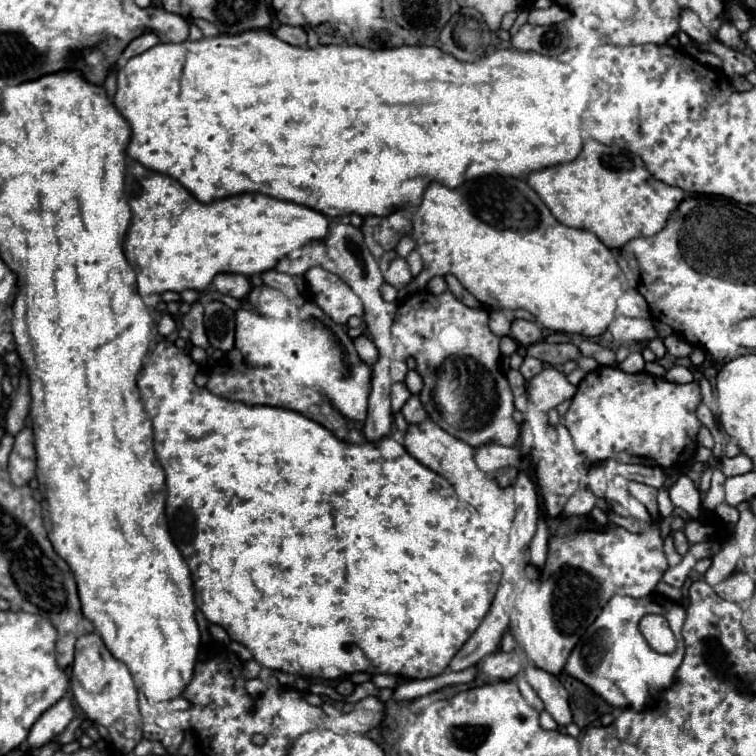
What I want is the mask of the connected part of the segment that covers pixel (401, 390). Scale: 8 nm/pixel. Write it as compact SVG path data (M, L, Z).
M393 383L393 389L391 389L391 409L393 411L401 411L401 407L405 405L405 401L409 397L411 397L411 393L405 387L405 383Z

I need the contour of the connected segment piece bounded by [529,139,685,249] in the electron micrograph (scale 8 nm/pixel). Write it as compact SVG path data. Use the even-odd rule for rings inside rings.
M593 139L585 141L583 157L531 173L529 185L541 195L559 223L595 233L609 249L623 247L635 237L659 233L669 213L685 197L683 189L657 181L637 155Z

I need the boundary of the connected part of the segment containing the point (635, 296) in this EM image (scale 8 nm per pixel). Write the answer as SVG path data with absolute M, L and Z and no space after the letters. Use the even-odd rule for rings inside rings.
M629 289L627 293L623 293L617 301L617 315L625 315L625 317L649 317L649 305L645 301L643 295L639 295L635 289Z

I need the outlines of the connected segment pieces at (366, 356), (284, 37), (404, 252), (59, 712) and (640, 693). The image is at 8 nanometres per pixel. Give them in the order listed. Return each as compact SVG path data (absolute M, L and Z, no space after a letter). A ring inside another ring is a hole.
M359 335L359 337L355 339L355 349L357 349L359 357L361 357L367 365L373 365L373 363L377 361L377 357L379 357L375 343L373 343L367 335Z
M281 25L281 27L275 31L275 35L277 35L281 41L289 43L289 45L297 45L297 47L305 47L305 45L307 45L307 33L305 33L305 29L301 29L301 27Z
M411 235L401 237L401 241L399 241L399 243L397 243L397 247L395 247L395 251L397 251L397 255L399 255L399 257L407 257L413 249L415 249L415 239L413 239Z
M67 697L59 699L55 705L51 705L51 709L47 709L39 721L35 721L35 725L31 727L31 733L27 737L27 743L31 747L41 747L45 743L49 743L51 739L55 739L73 719L73 705Z
M615 595L601 609L595 623L589 627L587 637L579 641L579 645L575 645L575 649L571 651L565 671L571 677L589 685L595 693L599 693L613 707L617 709L631 707L635 711L641 711L653 701L653 693L669 689L677 677L677 669L685 655L685 643L681 637L683 621L685 621L685 607L671 599L665 599L665 597L633 599L625 595ZM645 605L659 605L659 611L661 611L661 605L673 605L665 611L665 619L669 621L669 627L673 629L677 637L675 653L661 655L647 645L645 637L639 631L639 621L649 611L645 609Z

